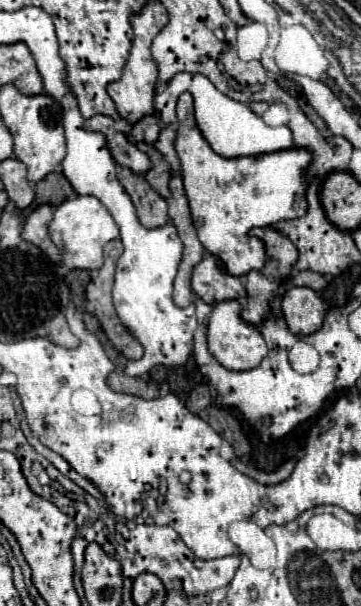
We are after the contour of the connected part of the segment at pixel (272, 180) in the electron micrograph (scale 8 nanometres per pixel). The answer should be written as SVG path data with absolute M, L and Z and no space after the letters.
M189 92L179 96L177 102L177 118L179 118L179 130L175 138L175 150L181 160L181 176L183 176L183 186L185 194L189 200L191 208L191 218L199 234L199 242L203 248L217 258L231 276L243 276L249 274L251 270L261 270L265 264L265 248L259 238L251 238L249 230L255 226L271 226L279 220L289 220L289 218L299 218L307 210L305 202L305 168L311 162L311 154L303 148L291 148L283 152L271 152L271 154L261 154L261 156L245 156L245 158L221 158L217 156L211 146L205 142L201 136L195 118L193 118L193 98Z

